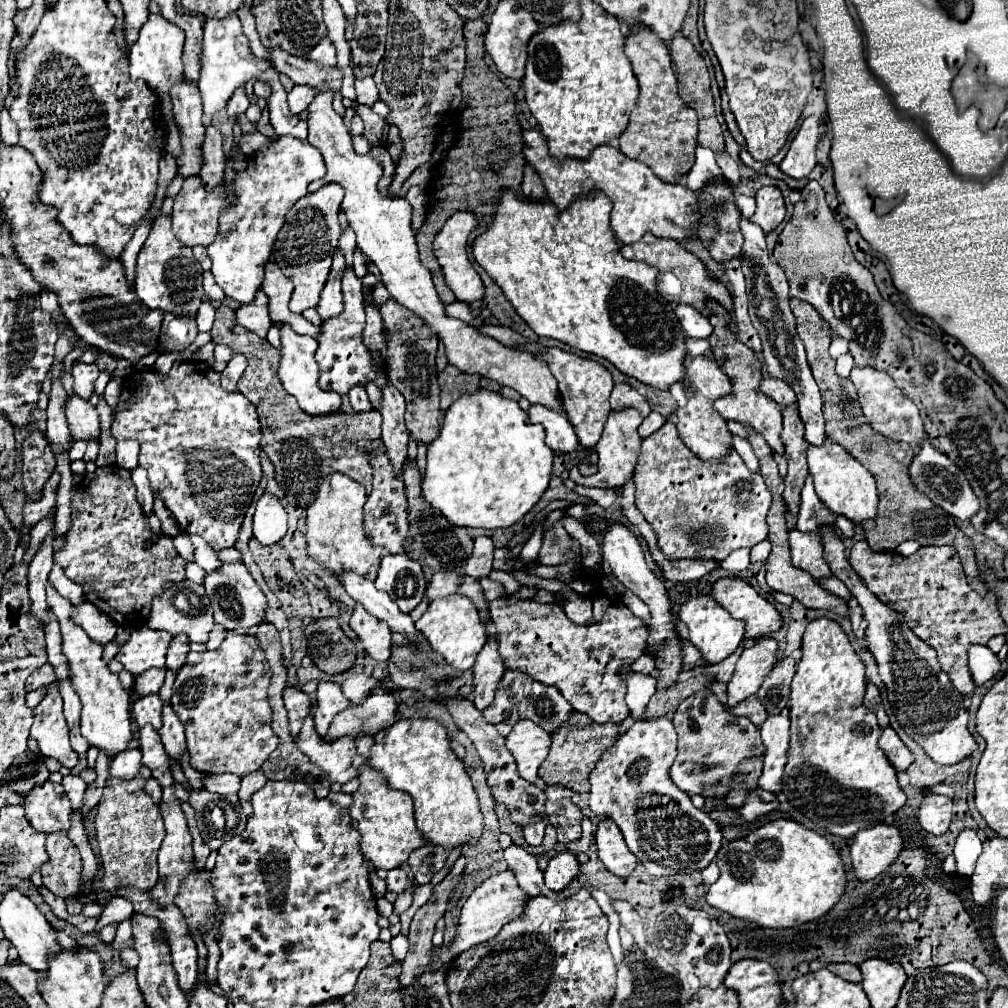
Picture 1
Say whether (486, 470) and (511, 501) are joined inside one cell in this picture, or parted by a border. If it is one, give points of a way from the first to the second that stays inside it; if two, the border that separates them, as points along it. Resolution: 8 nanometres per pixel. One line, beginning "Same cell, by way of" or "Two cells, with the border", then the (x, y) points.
Same cell, by way of (505, 483)

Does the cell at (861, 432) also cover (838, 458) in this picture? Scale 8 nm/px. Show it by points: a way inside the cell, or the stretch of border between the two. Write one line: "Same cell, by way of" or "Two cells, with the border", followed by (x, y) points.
Two cells, with the border (826, 438), (843, 447), (849, 455), (852, 455), (863, 467), (866, 467), (875, 478), (879, 496), (878, 515), (875, 519), (865, 521), (861, 526)

